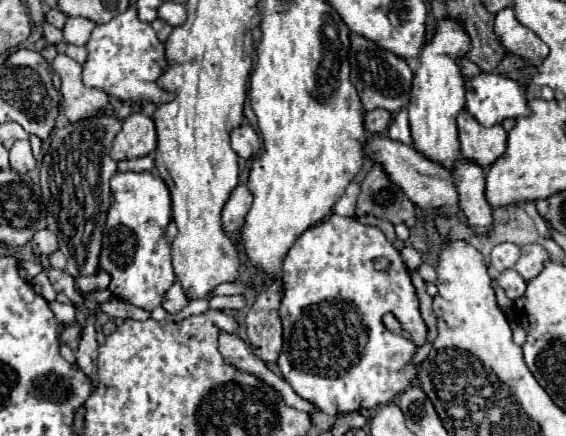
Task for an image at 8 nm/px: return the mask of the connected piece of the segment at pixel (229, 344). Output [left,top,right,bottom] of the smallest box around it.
[219,333,317,415]

